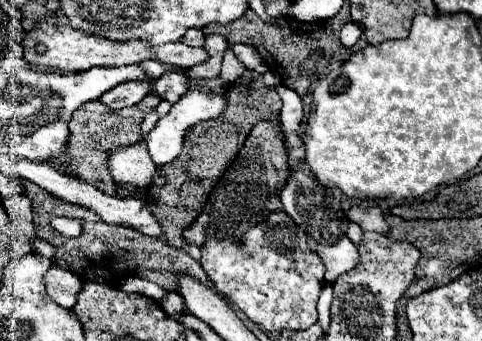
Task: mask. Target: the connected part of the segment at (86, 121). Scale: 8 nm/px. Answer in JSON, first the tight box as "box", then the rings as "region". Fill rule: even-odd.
{"box":[65,100,139,196],"region":[[[99,100],[85,102],[73,112],[73,118],[69,122],[69,150],[65,150],[65,162],[73,166],[73,174],[77,174],[79,180],[85,180],[93,186],[97,186],[101,192],[113,196],[115,182],[111,182],[109,166],[105,166],[109,150],[115,150],[117,146],[129,146],[139,140],[139,122],[131,118],[123,118],[119,114],[107,114],[107,106]],[[105,182],[105,186],[101,186]]]}

